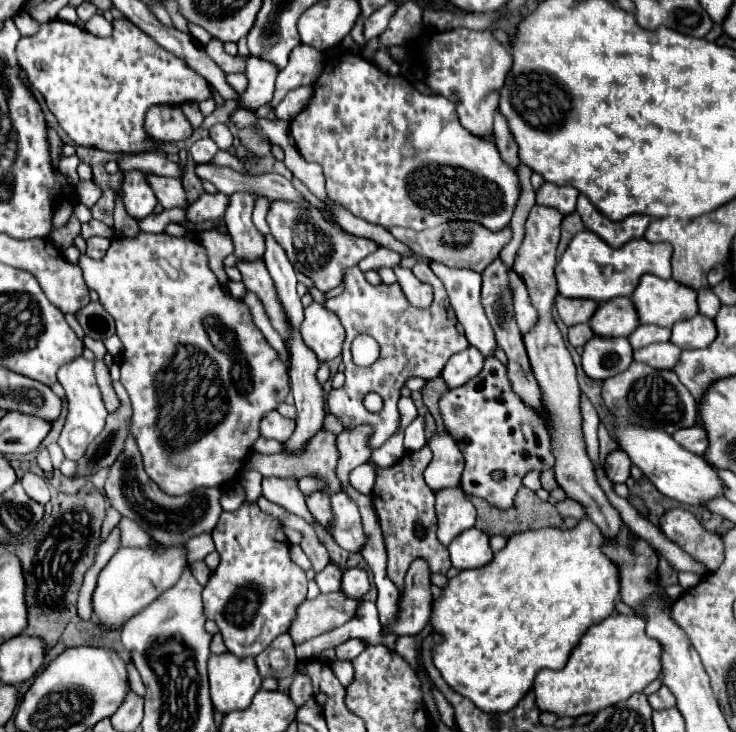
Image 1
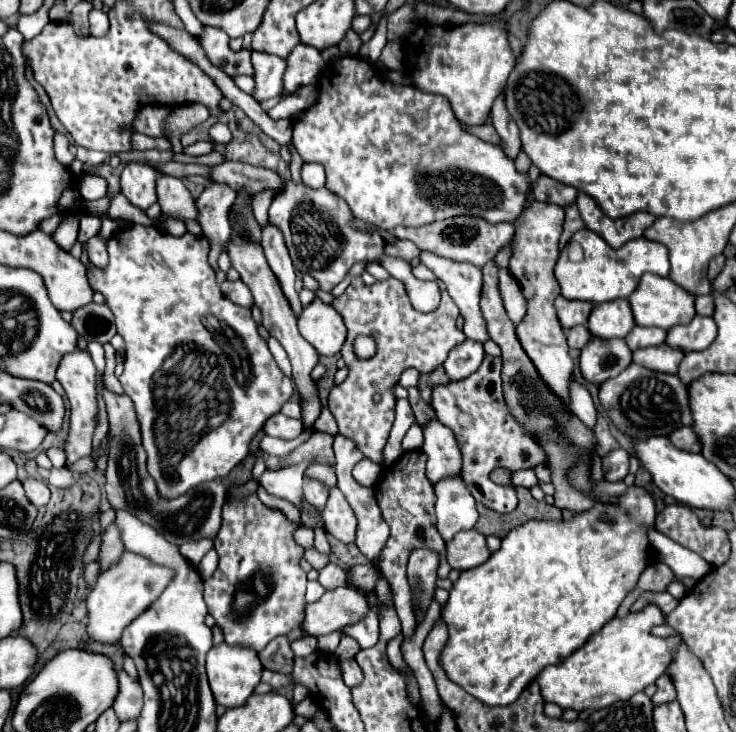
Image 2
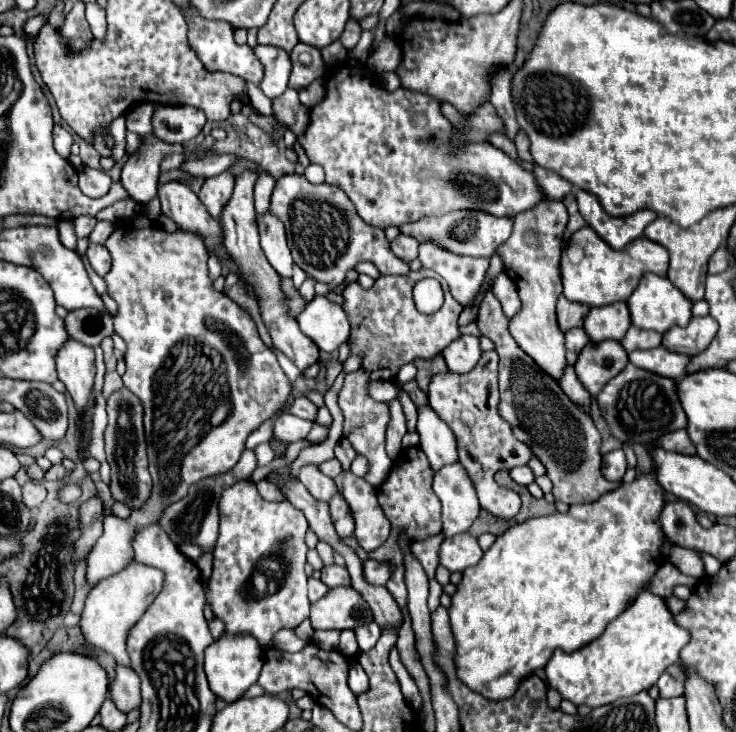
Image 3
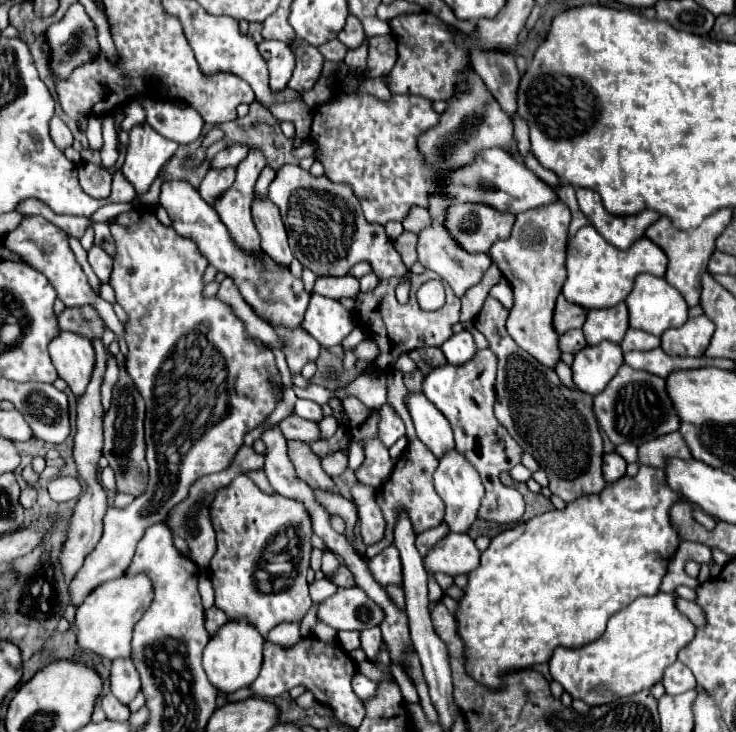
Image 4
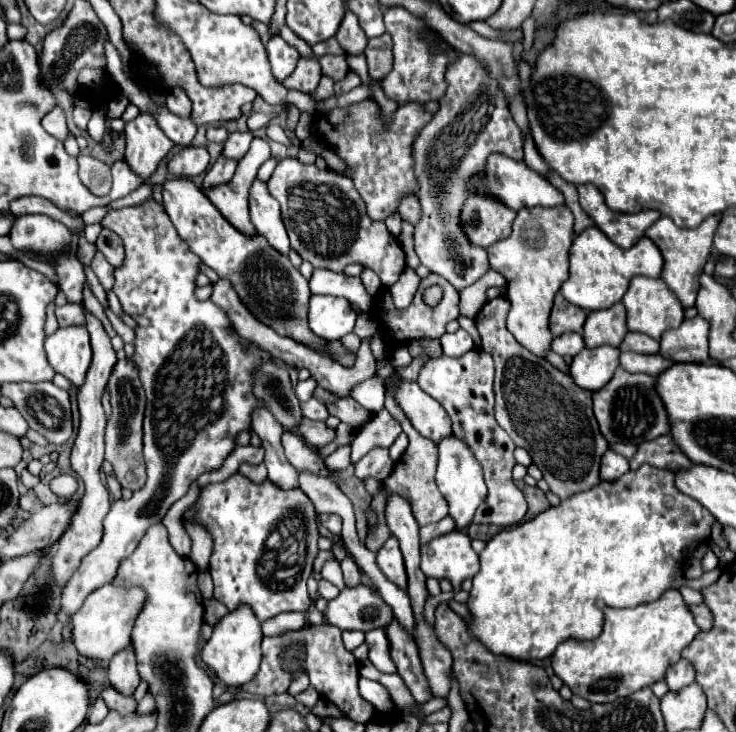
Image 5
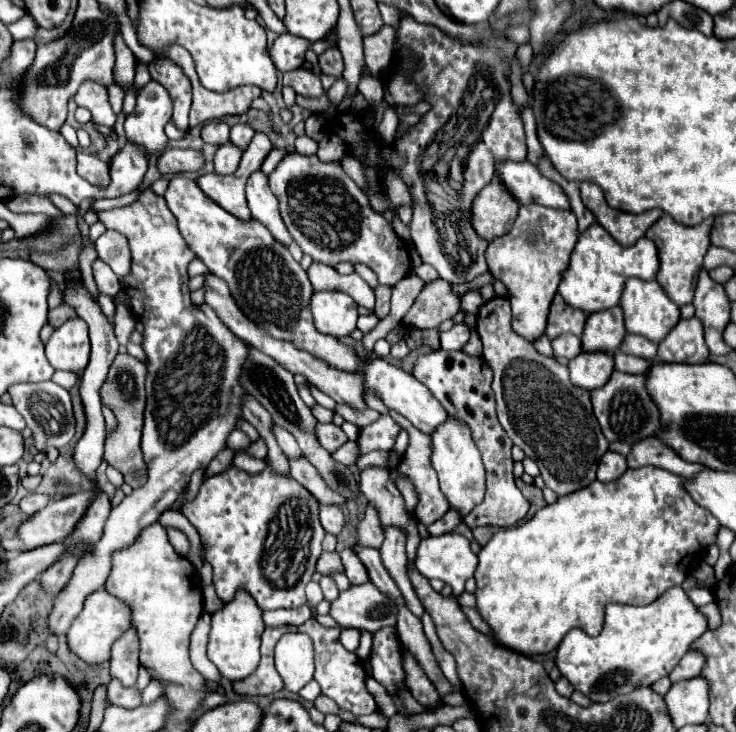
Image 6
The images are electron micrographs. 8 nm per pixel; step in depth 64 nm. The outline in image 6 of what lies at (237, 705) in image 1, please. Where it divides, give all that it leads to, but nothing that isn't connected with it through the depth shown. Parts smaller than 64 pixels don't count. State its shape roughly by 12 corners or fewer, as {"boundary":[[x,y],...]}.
{"boundary":[[246,592],[212,614],[208,658],[228,680],[260,662],[262,612]]}

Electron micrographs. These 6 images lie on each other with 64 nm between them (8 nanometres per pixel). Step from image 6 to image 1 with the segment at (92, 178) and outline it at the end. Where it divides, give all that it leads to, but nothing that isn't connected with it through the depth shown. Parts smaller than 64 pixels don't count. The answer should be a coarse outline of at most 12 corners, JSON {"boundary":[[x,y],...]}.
{"boundary":[[92,180],[78,184],[82,204],[92,208],[98,202],[100,188]]}

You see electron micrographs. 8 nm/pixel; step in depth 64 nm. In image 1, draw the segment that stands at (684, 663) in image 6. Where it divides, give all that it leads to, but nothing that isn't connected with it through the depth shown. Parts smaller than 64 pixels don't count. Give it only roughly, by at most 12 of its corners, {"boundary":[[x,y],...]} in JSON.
{"boundary":[[666,686],[650,694],[648,702],[654,710],[676,706],[674,694]]}

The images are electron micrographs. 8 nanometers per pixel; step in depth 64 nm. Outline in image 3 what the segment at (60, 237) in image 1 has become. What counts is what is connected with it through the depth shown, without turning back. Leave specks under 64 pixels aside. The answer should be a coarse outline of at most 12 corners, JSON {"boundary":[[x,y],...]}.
{"boundary":[[72,220],[58,224],[58,236],[66,248],[76,248]]}

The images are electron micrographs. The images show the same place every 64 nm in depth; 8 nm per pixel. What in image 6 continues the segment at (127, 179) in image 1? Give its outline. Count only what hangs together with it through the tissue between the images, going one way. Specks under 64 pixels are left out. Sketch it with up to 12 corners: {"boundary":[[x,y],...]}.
{"boundary":[[152,80],[124,122],[130,144],[160,156],[170,96]]}

